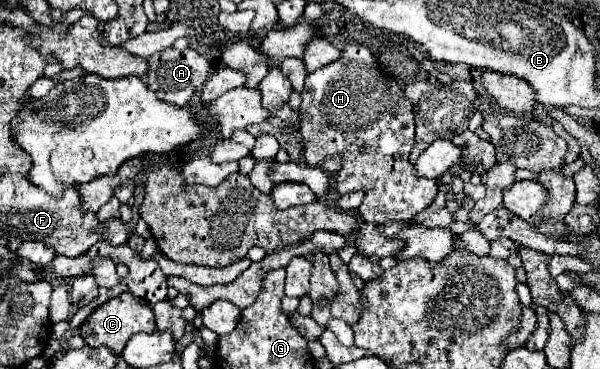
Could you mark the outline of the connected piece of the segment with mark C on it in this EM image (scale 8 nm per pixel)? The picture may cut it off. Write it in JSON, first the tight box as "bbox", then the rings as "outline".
{"bbox":[78,293,156,353],"outline":[[[122,293],[118,297],[108,299],[106,303],[98,305],[88,315],[88,319],[78,327],[78,333],[86,341],[86,345],[90,345],[90,347],[106,345],[114,353],[122,353],[124,345],[128,343],[128,339],[132,335],[136,335],[136,333],[154,333],[154,331],[156,331],[156,321],[154,321],[152,307],[140,303],[132,293]]]}

